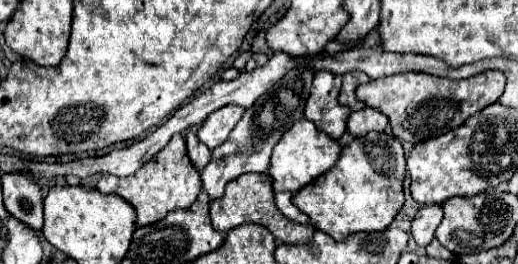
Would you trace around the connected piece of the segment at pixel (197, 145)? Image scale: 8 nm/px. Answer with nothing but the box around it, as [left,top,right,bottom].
[186,133,212,171]

